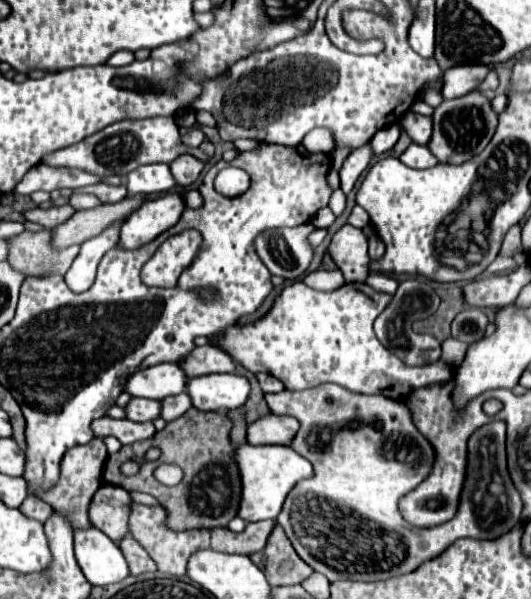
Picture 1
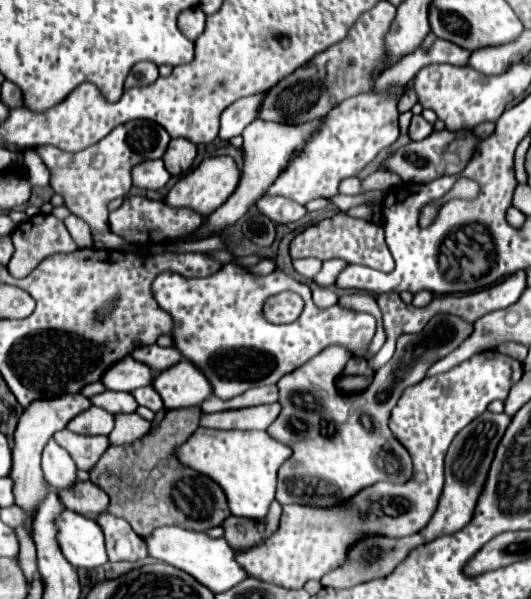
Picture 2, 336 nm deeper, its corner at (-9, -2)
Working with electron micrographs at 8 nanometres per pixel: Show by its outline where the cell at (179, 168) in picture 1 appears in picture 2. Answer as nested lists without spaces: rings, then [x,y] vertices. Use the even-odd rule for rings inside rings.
[[[176,138],[176,140],[170,140],[162,160],[166,164],[166,170],[172,174],[172,176],[178,176],[178,174],[184,174],[190,170],[192,162],[196,158],[196,146],[184,138]]]

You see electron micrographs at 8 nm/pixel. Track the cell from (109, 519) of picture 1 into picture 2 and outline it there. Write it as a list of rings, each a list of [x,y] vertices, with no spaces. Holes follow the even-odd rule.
[[[78,480],[70,488],[58,490],[58,496],[60,496],[60,502],[68,510],[74,510],[86,518],[94,518],[100,512],[104,512],[110,502],[108,494],[102,488],[98,488],[96,484],[92,484],[90,480],[88,482]]]

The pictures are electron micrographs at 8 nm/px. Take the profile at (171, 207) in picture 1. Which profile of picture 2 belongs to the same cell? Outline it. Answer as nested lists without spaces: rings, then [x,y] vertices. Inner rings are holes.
[[[212,156],[202,160],[194,170],[190,170],[188,174],[184,174],[168,192],[166,196],[166,204],[174,206],[174,208],[192,208],[196,212],[202,212],[202,216],[208,216],[210,212],[216,210],[216,206],[224,204],[228,200],[228,196],[236,190],[240,182],[240,168],[234,162],[232,156]]]

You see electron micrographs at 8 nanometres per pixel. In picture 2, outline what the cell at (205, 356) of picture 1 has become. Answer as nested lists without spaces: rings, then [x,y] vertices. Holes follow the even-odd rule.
[[[148,344],[148,346],[140,346],[130,354],[134,360],[148,364],[150,370],[154,372],[162,372],[168,366],[176,364],[182,360],[182,354],[176,348],[162,348],[158,344]]]

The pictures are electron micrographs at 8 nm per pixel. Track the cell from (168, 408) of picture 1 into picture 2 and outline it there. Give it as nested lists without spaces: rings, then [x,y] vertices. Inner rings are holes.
[[[152,386],[136,388],[136,390],[132,392],[132,396],[136,398],[136,402],[138,402],[140,406],[146,406],[146,408],[150,408],[152,412],[160,412],[160,410],[164,408],[160,394],[158,394],[158,392],[156,392]]]

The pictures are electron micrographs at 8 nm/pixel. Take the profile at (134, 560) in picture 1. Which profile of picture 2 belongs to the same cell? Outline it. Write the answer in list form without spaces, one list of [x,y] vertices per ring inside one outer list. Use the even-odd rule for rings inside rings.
[[[102,512],[96,516],[96,524],[104,532],[106,554],[110,562],[120,562],[120,560],[134,562],[148,556],[144,540],[130,528],[130,524],[124,522],[124,518],[116,518],[108,512]]]

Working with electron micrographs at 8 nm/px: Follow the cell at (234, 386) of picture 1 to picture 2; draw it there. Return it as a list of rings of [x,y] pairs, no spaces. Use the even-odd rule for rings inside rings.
[[[180,360],[176,366],[156,374],[152,388],[162,396],[168,410],[200,406],[212,396],[212,386],[208,384],[206,376],[188,360]]]

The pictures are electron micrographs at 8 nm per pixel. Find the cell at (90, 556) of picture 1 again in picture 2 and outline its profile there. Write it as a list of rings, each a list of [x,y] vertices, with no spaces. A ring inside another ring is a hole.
[[[62,510],[56,518],[56,530],[56,542],[60,544],[64,558],[74,568],[92,570],[108,562],[104,536],[94,520],[72,510]]]

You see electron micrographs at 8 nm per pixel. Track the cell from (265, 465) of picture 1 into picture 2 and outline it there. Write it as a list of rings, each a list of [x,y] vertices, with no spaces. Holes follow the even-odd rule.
[[[198,428],[182,446],[176,448],[174,454],[182,464],[210,476],[224,490],[232,514],[262,520],[274,500],[276,472],[280,464],[288,460],[292,450],[260,430]]]

